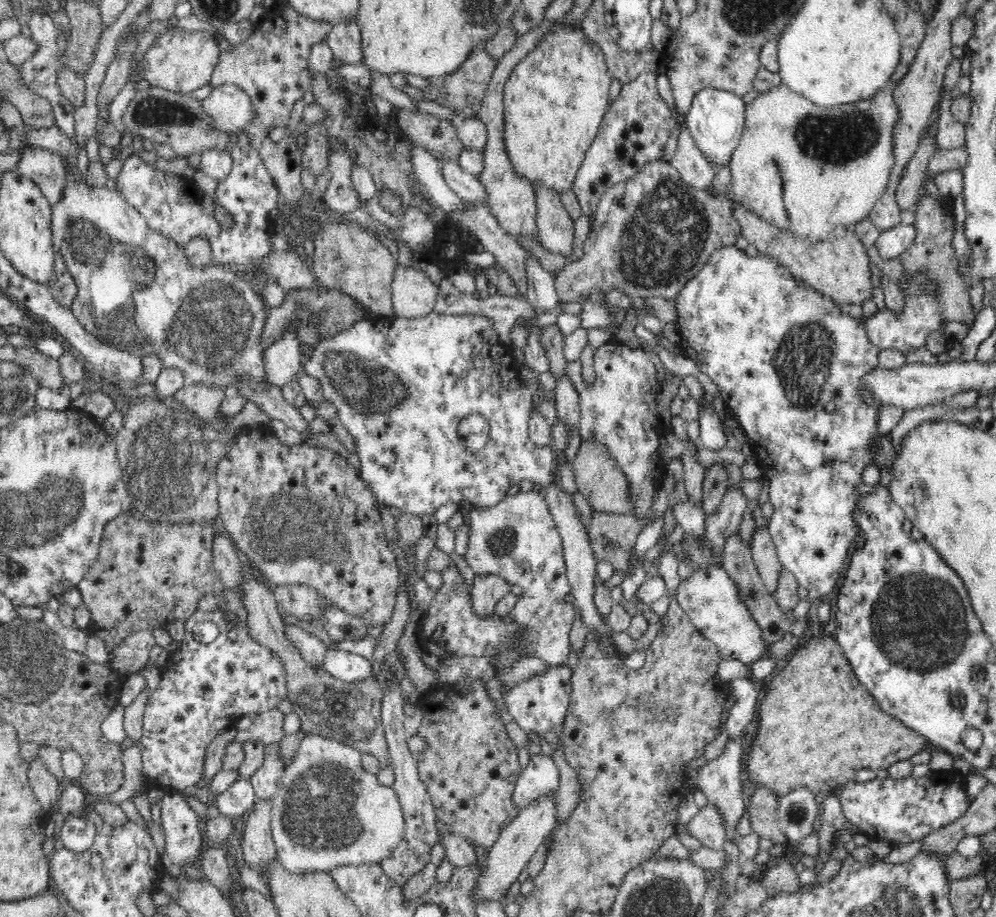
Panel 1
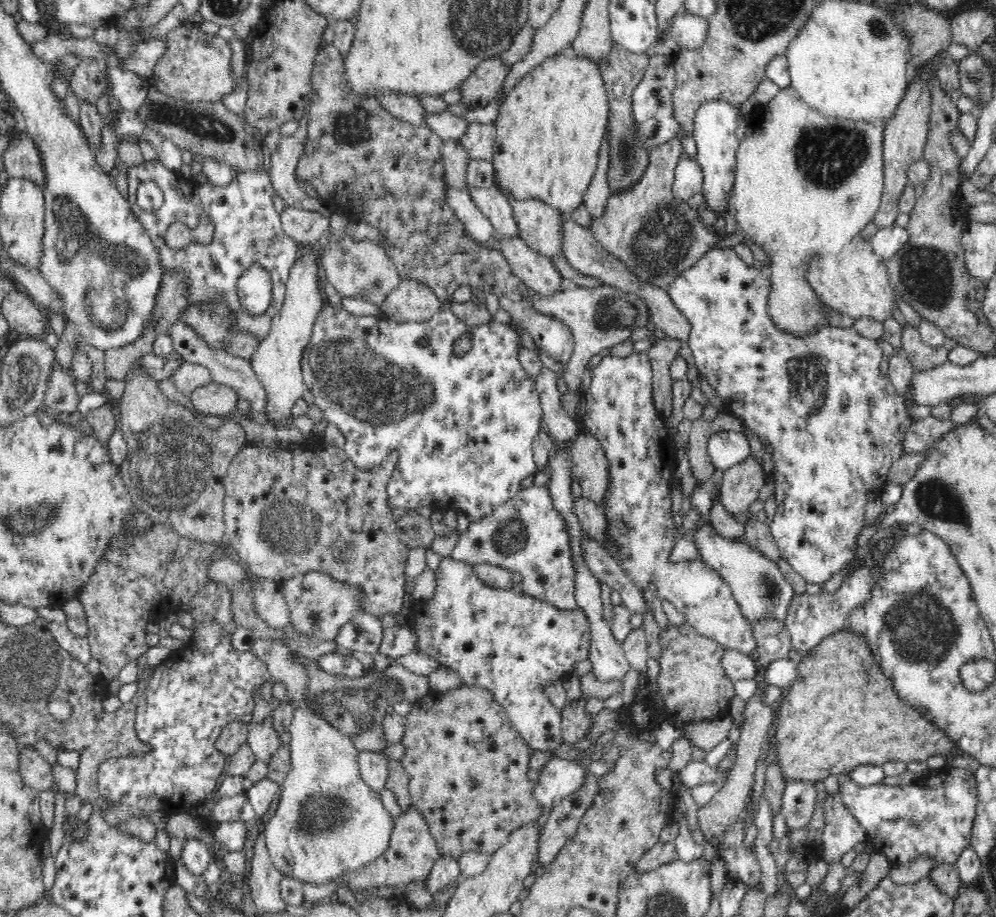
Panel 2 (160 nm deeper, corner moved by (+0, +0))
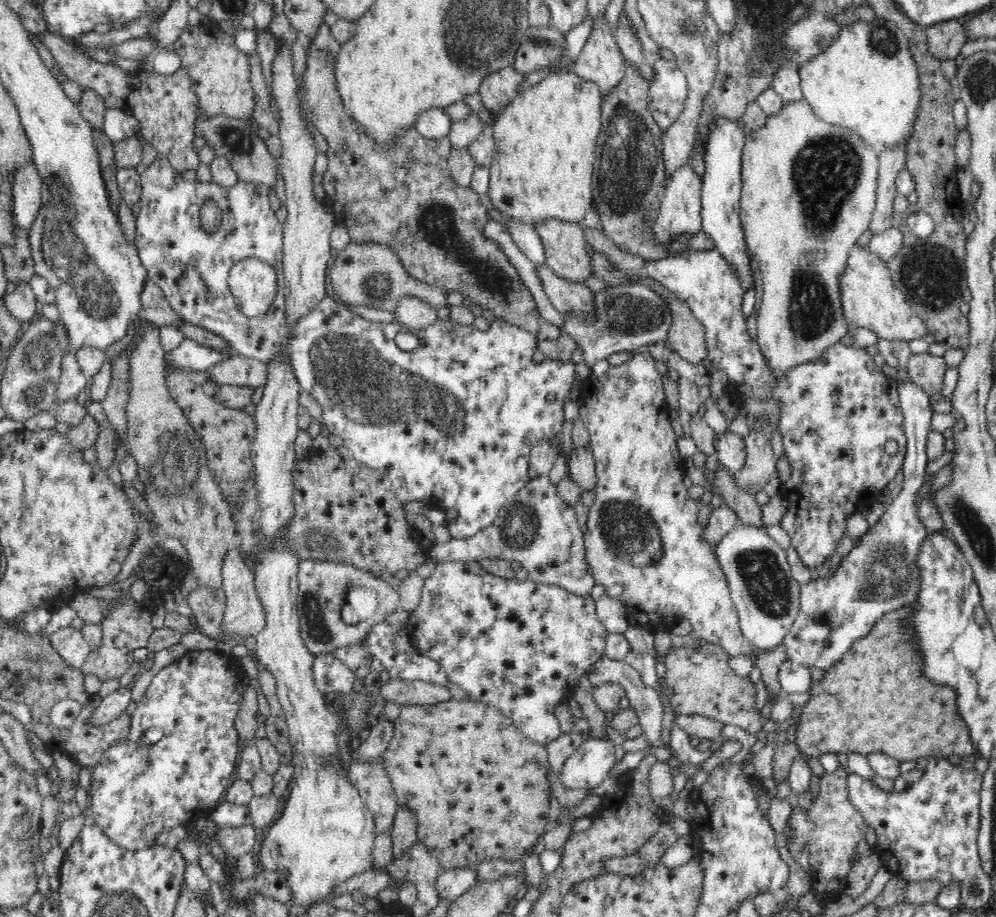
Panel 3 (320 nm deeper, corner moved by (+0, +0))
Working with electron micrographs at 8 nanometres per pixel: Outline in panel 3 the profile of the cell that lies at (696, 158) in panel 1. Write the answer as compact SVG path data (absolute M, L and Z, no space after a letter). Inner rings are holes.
M692 165L681 166L668 176L664 190L661 193L658 212L653 221L653 234L658 243L666 244L678 234L696 234L702 232L702 201L700 194L702 180Z

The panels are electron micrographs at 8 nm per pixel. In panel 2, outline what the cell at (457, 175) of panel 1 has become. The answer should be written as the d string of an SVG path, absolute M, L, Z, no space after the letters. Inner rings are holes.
M466 184L465 190L492 223L492 236L486 240L488 248L498 249L499 242L503 238L519 238L512 205L508 203L506 195L500 192L496 184L488 188L476 188L471 184Z

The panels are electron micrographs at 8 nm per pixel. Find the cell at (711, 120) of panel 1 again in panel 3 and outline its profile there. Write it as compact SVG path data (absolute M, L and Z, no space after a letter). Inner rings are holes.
M718 118L710 126L704 150L705 173L702 180L702 232L714 240L715 249L737 274L744 291L755 286L754 272L750 267L748 245L740 222L740 196L742 177L740 174L741 154L747 134L740 121Z

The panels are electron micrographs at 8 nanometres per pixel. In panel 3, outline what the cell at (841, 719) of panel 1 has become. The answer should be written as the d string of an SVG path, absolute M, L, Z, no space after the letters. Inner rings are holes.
M907 607L886 612L864 638L856 640L852 648L826 670L821 681L812 682L806 694L810 699L796 720L794 742L807 762L811 758L820 758L822 753L834 753L844 760L850 753L867 757L871 752L880 751L900 762L916 762L930 754L946 758L952 754L968 756L977 752L966 721L956 711L954 687L936 685L922 675L922 655L914 643L914 633L900 623L910 612L912 609Z

